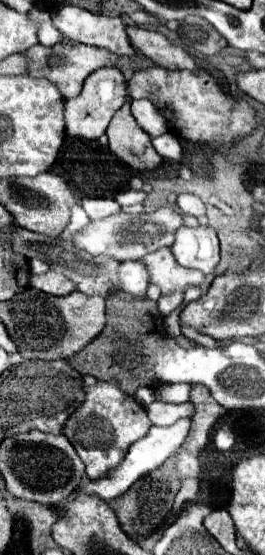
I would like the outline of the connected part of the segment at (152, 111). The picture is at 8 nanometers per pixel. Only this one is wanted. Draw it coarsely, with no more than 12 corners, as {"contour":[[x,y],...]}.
{"contour":[[146,98],[132,100],[132,114],[150,136],[168,132],[162,112]]}

